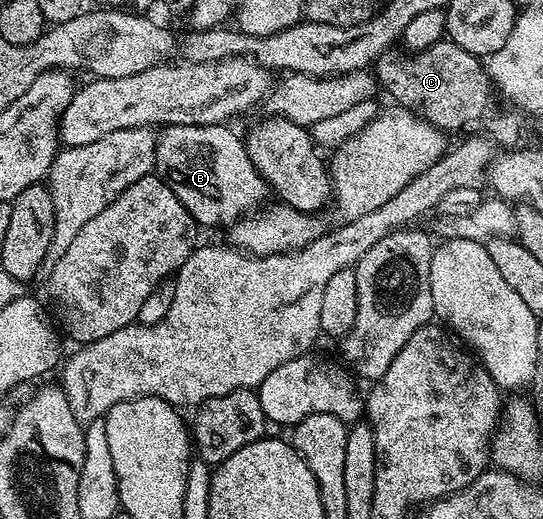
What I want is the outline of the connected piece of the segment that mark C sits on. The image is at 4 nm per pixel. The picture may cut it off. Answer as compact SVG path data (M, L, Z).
M447 38L434 42L421 52L405 54L403 51L389 50L376 59L374 75L379 87L384 88L393 96L395 103L402 108L411 108L413 112L430 121L435 128L445 134L451 132L464 132L460 134L476 134L481 131L483 124L492 120L492 96L494 85L488 77L487 67L482 63L481 57L462 50L454 41Z

